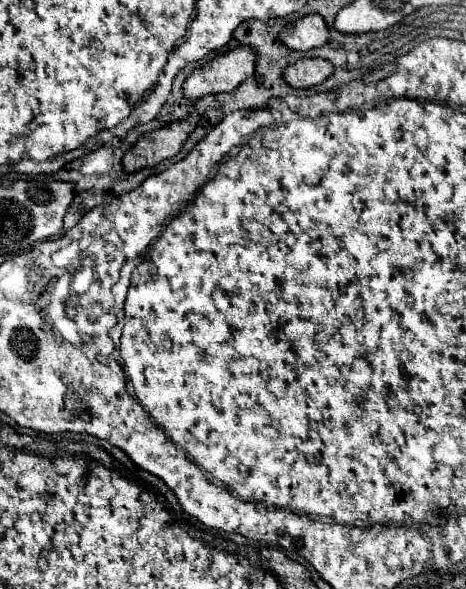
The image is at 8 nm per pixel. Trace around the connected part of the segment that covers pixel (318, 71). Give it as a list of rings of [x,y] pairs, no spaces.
[[[299,59],[285,69],[285,81],[297,89],[315,87],[321,85],[333,73],[333,69],[335,67],[325,59]]]

